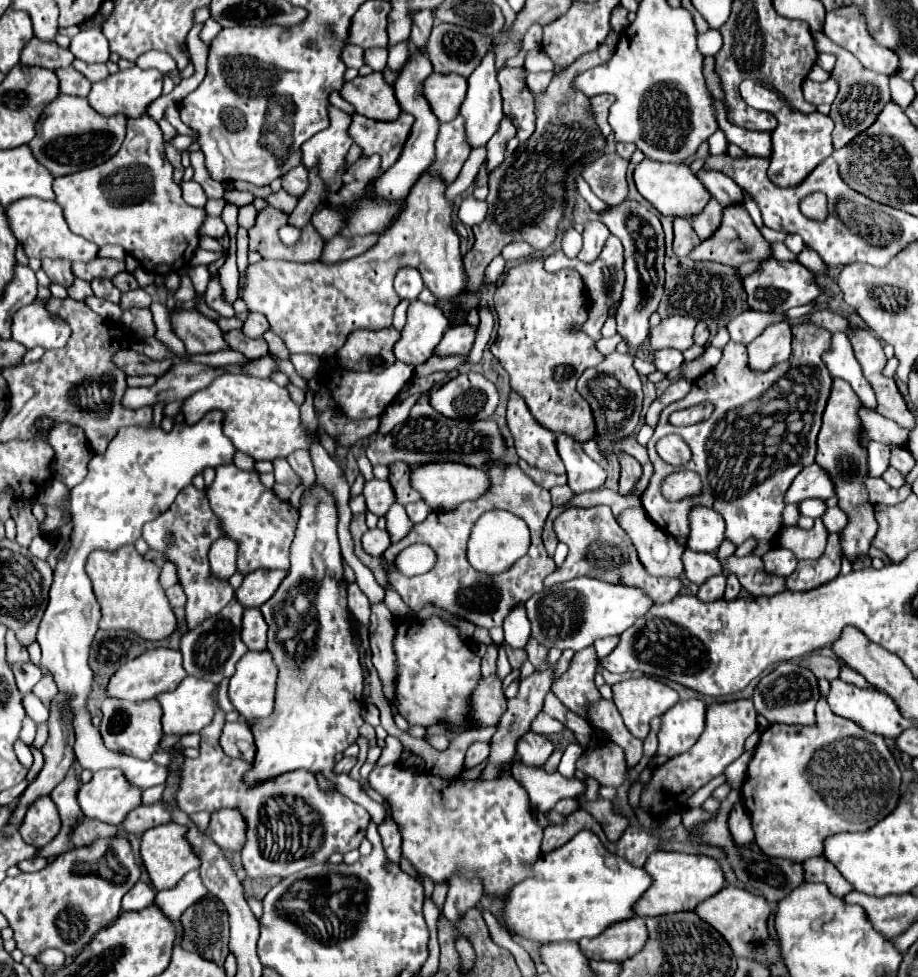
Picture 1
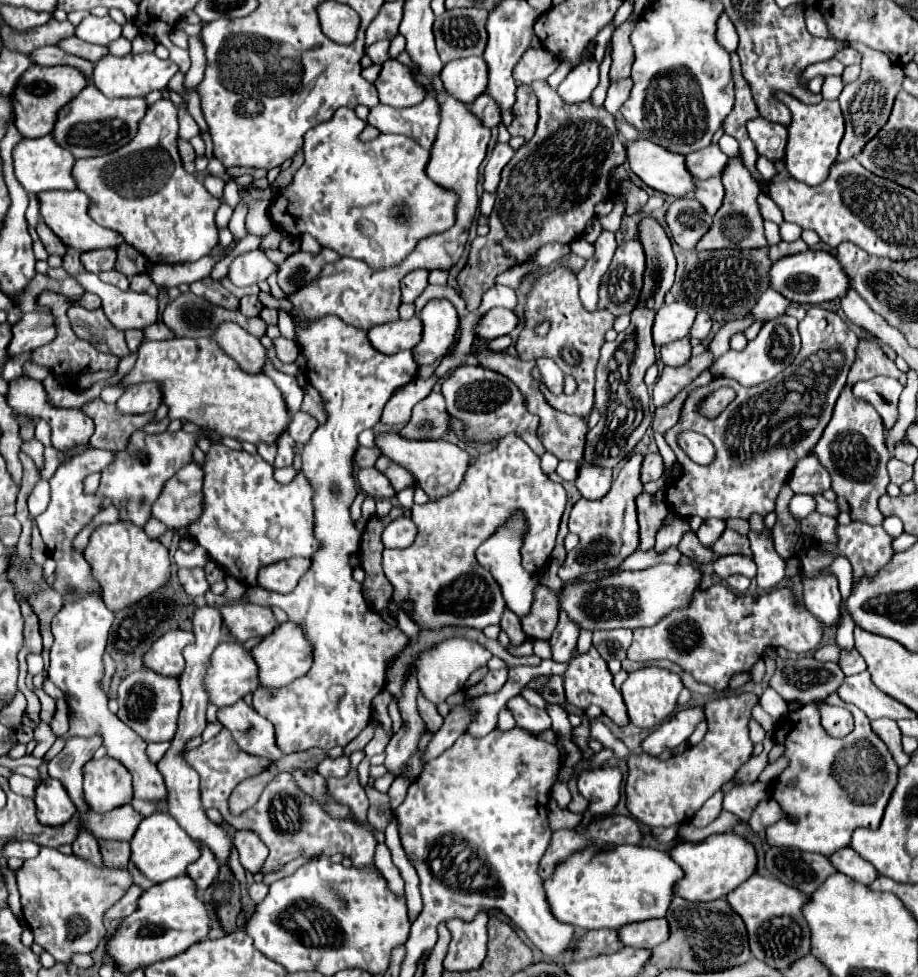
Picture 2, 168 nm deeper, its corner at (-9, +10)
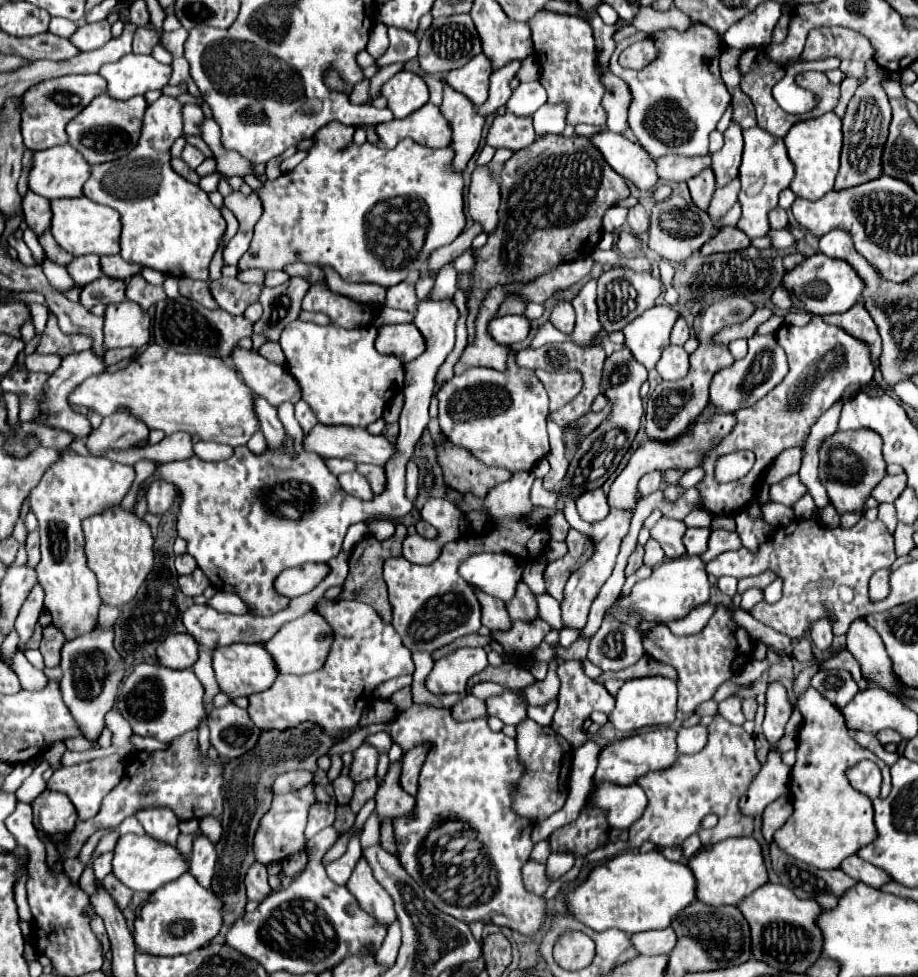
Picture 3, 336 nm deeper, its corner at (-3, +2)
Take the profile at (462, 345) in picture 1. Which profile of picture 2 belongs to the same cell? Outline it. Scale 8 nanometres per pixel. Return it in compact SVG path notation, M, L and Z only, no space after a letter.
M491 308L485 316L479 318L479 322L475 326L475 336L489 342L489 340L509 334L515 326L517 326L517 316L513 310Z

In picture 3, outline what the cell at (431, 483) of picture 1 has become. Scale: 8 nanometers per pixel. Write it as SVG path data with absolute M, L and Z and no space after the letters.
M317 424L311 428L311 432L305 436L305 448L323 456L323 458L347 458L353 460L355 464L365 462L365 464L377 464L383 466L385 460L389 460L395 452L395 446L383 436L373 436L365 428L353 428L353 426L325 426Z

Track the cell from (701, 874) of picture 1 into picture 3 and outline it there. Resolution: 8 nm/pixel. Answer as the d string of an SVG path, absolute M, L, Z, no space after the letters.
M727 838L715 846L701 848L687 864L691 864L699 880L699 900L715 906L739 904L769 880L761 846L755 838Z

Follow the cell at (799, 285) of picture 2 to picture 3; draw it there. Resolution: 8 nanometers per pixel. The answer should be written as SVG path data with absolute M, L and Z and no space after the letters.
M813 254L805 258L801 266L797 266L793 272L787 272L783 278L783 284L791 288L791 298L793 306L803 312L811 314L835 314L835 312L847 312L853 304L861 302L861 292L863 292L863 280L859 274L853 270L851 264L839 258L829 258L825 254Z

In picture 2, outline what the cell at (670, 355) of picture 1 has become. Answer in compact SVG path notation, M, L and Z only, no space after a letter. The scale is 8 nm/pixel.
M689 338L675 340L675 342L669 342L669 344L661 346L661 360L663 360L667 366L681 366L681 364L685 364L689 358L691 358Z

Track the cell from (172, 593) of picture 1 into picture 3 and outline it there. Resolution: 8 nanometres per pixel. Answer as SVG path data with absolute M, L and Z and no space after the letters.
M195 568L191 574L179 576L179 588L185 596L199 596L203 594L203 590L209 586L207 576L203 576L203 572L199 572L199 568Z

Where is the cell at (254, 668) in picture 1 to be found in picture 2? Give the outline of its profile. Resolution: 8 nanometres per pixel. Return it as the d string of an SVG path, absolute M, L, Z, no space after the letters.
M285 622L277 626L269 636L265 636L253 650L251 656L257 664L257 682L261 688L279 690L293 682L295 678L303 676L311 668L311 648L305 640L305 634L295 622Z

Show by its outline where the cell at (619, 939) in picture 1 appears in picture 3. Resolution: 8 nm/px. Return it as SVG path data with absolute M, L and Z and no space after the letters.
M665 928L665 930L651 930L651 932L639 932L631 936L631 942L635 942L635 948L639 954L645 956L657 956L657 954L669 954L675 944L677 944L677 936L673 928Z

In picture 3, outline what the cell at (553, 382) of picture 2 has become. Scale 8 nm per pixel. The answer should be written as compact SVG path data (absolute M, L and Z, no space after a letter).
M509 350L507 368L467 368L461 376L447 380L435 394L439 400L439 426L447 438L459 446L471 448L479 460L487 466L501 466L509 472L531 472L533 466L547 456L549 438L545 428L545 418L549 412L549 398L543 384L537 380L533 370L521 368L515 362L515 352Z

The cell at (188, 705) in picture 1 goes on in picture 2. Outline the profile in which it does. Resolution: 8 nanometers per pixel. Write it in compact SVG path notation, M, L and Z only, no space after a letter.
M221 642L211 654L203 688L217 708L235 704L247 692L257 690L257 668L241 644Z

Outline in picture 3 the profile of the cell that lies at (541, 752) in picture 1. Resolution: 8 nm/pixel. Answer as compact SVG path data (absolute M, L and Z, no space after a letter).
M513 692L491 696L489 700L485 700L485 704L487 704L487 714L497 716L499 720L503 720L503 724L517 726L527 718L527 706Z

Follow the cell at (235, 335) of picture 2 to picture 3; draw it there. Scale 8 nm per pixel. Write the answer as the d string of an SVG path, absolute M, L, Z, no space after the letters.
M235 346L231 354L231 362L241 374L243 382L255 394L271 402L275 408L281 406L283 402L295 404L301 400L297 380L283 366L265 360L261 354Z

